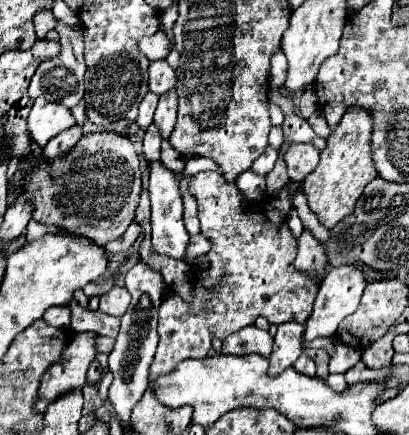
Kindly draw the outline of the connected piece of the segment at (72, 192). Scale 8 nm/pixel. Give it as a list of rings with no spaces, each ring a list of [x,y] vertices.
[[[114,132],[84,134],[68,158],[34,168],[26,190],[34,202],[34,220],[60,226],[104,246],[120,238],[134,220],[142,190],[136,148]]]

